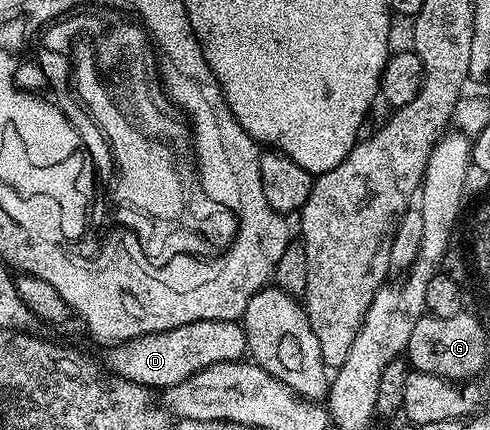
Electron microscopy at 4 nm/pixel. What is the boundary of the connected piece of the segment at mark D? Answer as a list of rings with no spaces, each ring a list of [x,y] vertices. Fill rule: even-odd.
[[[231,319],[191,321],[170,331],[160,331],[158,335],[140,335],[137,339],[112,344],[108,349],[103,355],[105,366],[119,373],[119,377],[127,377],[150,389],[178,385],[201,370],[216,367],[220,362],[244,360],[247,355],[245,328]]]

